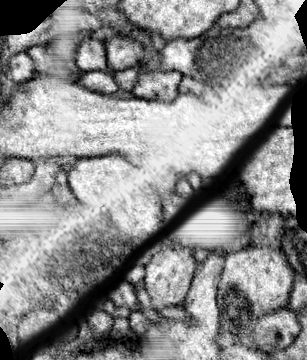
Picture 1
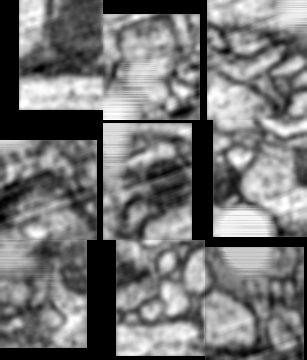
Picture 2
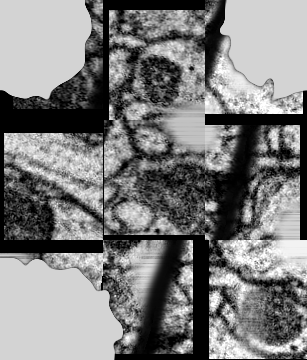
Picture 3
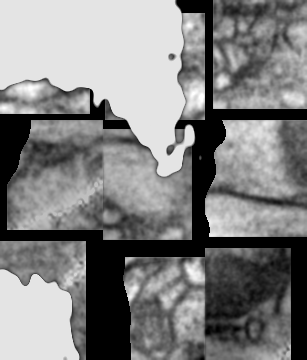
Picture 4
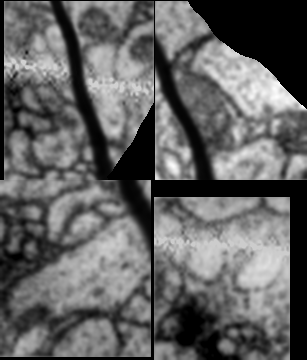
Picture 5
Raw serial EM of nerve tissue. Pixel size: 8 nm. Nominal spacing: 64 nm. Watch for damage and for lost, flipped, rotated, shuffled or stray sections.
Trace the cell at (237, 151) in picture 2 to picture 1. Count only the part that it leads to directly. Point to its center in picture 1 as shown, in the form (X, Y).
(304, 294)

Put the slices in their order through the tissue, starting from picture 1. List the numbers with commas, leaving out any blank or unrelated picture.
1, 4, 3, 5, 2

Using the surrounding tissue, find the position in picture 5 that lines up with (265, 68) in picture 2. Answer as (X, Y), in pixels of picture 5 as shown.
(49, 224)

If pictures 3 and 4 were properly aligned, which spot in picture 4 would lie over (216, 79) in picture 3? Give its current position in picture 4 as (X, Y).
(109, 142)

